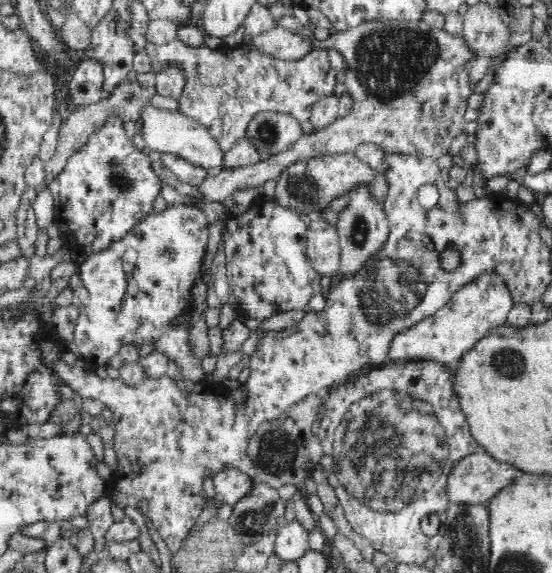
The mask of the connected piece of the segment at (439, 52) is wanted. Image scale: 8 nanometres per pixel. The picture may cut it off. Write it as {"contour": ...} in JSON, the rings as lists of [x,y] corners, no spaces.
{"contour":[[[380,21],[364,23],[343,33],[331,33],[327,40],[312,40],[314,48],[335,50],[348,60],[348,72],[345,74],[345,86],[354,103],[352,112],[343,118],[337,118],[324,129],[303,136],[288,146],[288,149],[274,154],[266,160],[245,167],[222,169],[217,175],[209,175],[202,184],[196,186],[202,202],[222,204],[235,190],[264,186],[267,180],[275,180],[284,169],[296,161],[307,161],[320,156],[354,153],[364,143],[378,145],[384,151],[398,154],[412,154],[425,158],[438,159],[447,154],[452,141],[463,131],[463,116],[467,108],[467,99],[472,94],[469,68],[467,63],[473,53],[466,47],[461,36],[436,30],[420,21]]]}

